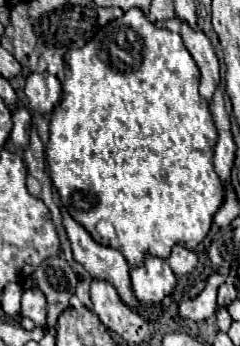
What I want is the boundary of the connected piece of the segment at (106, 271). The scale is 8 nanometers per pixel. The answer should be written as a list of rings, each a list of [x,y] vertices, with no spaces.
[[[62,206],[60,212],[62,212],[62,224],[66,236],[72,246],[74,260],[78,260],[78,264],[82,264],[94,278],[102,278],[114,284],[120,298],[128,306],[138,306],[140,302],[134,298],[130,290],[130,266],[124,260],[124,256],[118,250],[96,242],[86,232],[86,228],[82,228],[82,224],[78,224]]]

